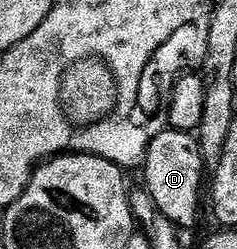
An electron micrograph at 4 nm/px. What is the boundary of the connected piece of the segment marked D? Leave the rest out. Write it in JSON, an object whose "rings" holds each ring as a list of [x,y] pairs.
{"rings":[[[166,130],[149,143],[145,151],[143,169],[149,197],[155,206],[172,222],[182,229],[189,228],[197,218],[197,206],[203,200],[203,180],[201,184],[201,164],[203,157],[196,135],[188,132]]]}

